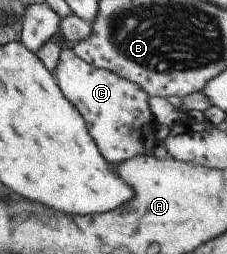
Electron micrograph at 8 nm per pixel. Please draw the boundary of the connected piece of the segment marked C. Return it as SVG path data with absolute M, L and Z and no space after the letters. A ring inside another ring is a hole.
M72 49L60 51L53 76L63 97L79 111L87 133L107 163L119 163L136 155L149 155L157 143L157 123L149 111L149 95L140 85L120 78L112 71L94 68L79 59Z

